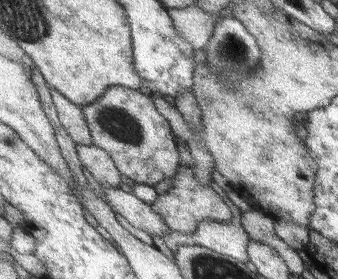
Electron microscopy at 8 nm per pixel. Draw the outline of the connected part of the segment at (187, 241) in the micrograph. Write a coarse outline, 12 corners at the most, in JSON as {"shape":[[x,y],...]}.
{"shape":[[240,215],[232,224],[206,219],[193,234],[171,230],[162,238],[174,254],[200,245],[250,261],[252,238]]}

